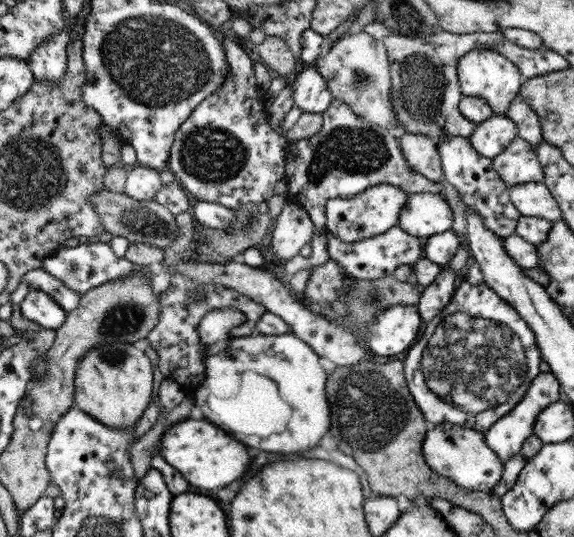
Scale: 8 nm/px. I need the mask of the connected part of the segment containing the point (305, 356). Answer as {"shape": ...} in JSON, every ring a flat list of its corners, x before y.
{"shape":[[233,307,213,309,202,318,198,330,204,343,207,378,198,390,187,395,196,403,194,405,196,415,216,423,220,429,228,431,234,439,240,439,242,443,248,443,254,449,284,455,314,449,330,429,328,419,330,403,324,391,328,374,318,362,320,356,308,343,296,337,291,331,282,335,262,335,255,332,246,337,231,336,232,329,245,320,246,316]]}

